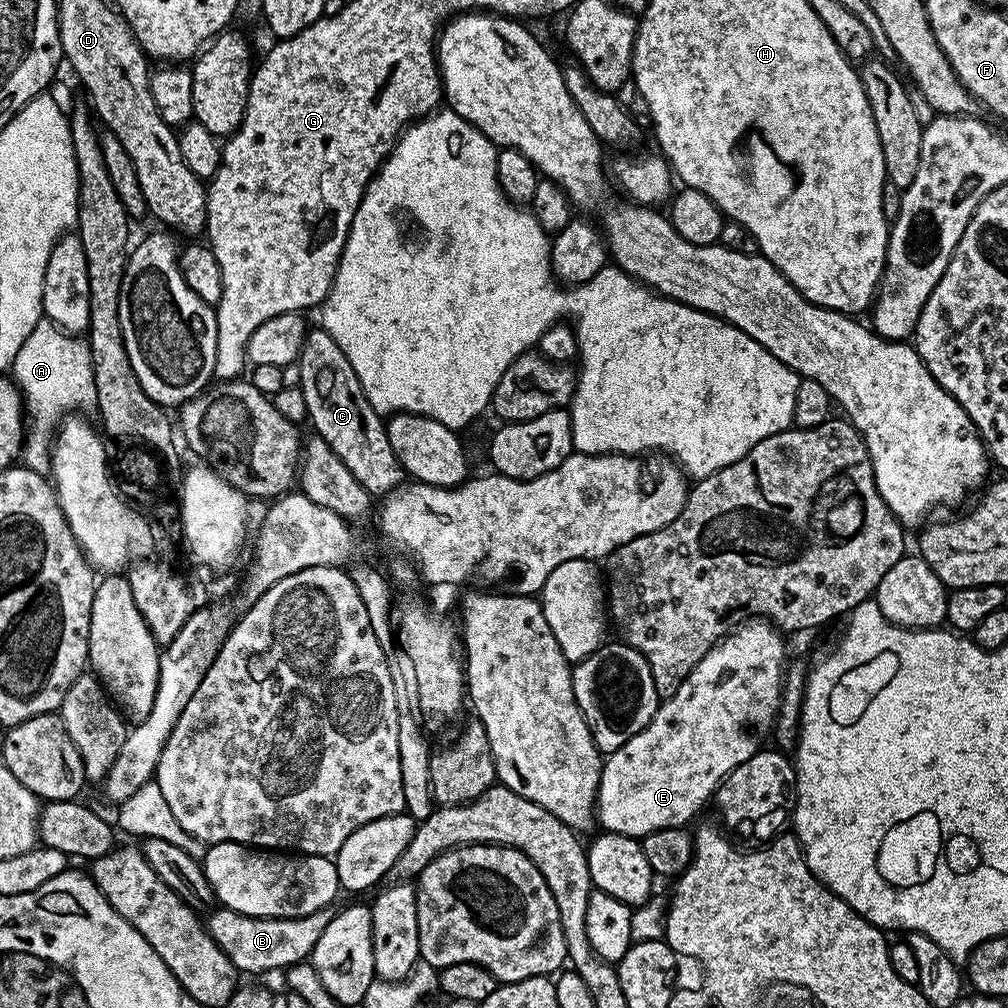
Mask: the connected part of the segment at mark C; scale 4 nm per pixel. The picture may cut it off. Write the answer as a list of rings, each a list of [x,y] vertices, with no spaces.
[[[322,326],[316,328],[309,327],[304,334],[304,340],[300,343],[301,382],[299,384],[302,394],[306,394],[306,410],[308,411],[308,420],[313,424],[315,435],[321,436],[346,462],[350,474],[362,482],[362,486],[368,491],[368,495],[373,498],[383,498],[389,492],[394,491],[405,483],[406,473],[404,467],[400,465],[399,458],[394,454],[390,446],[388,429],[381,413],[374,410],[374,406],[366,398],[362,390],[362,382],[358,382],[358,374],[354,374],[354,366],[346,362],[346,354],[342,354],[342,349],[338,347],[338,342],[330,338],[330,334]]]

